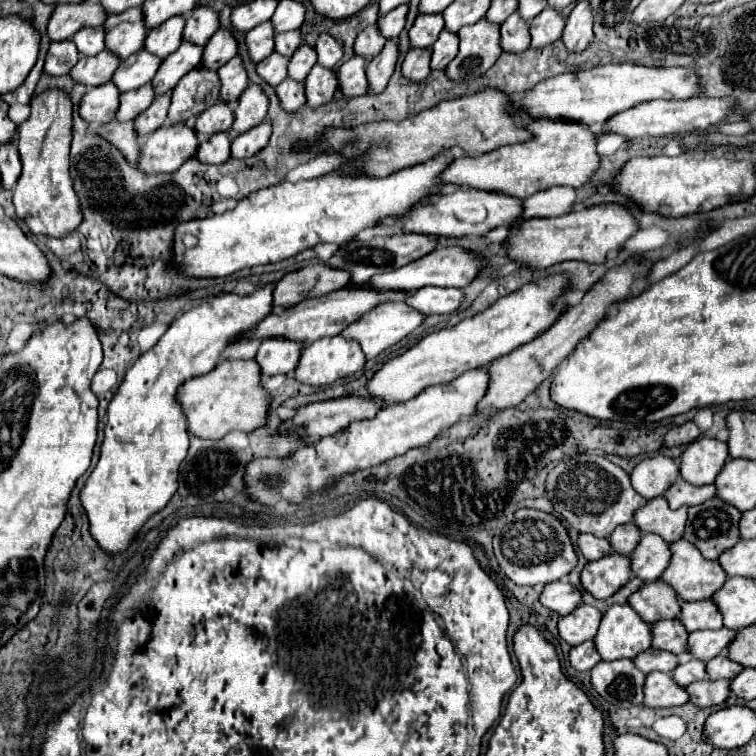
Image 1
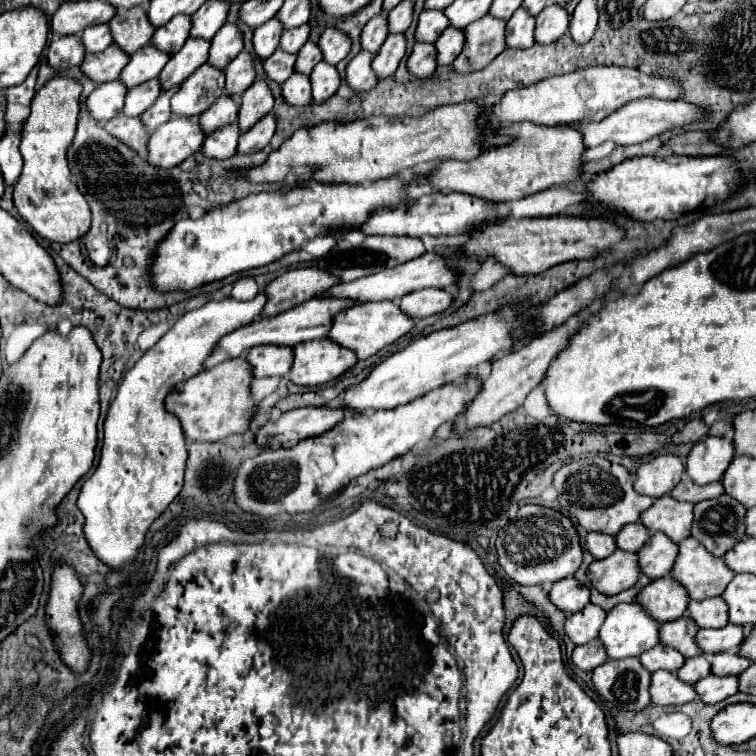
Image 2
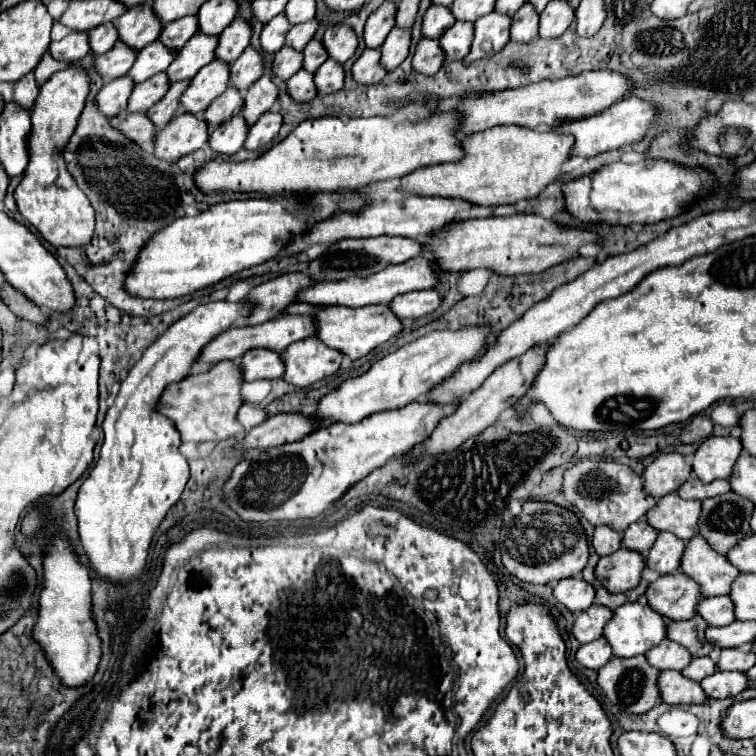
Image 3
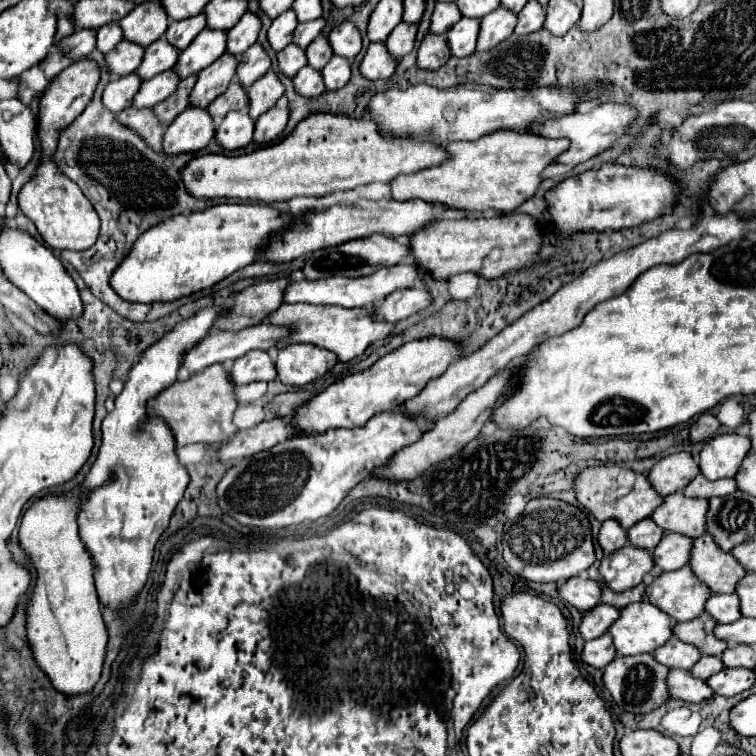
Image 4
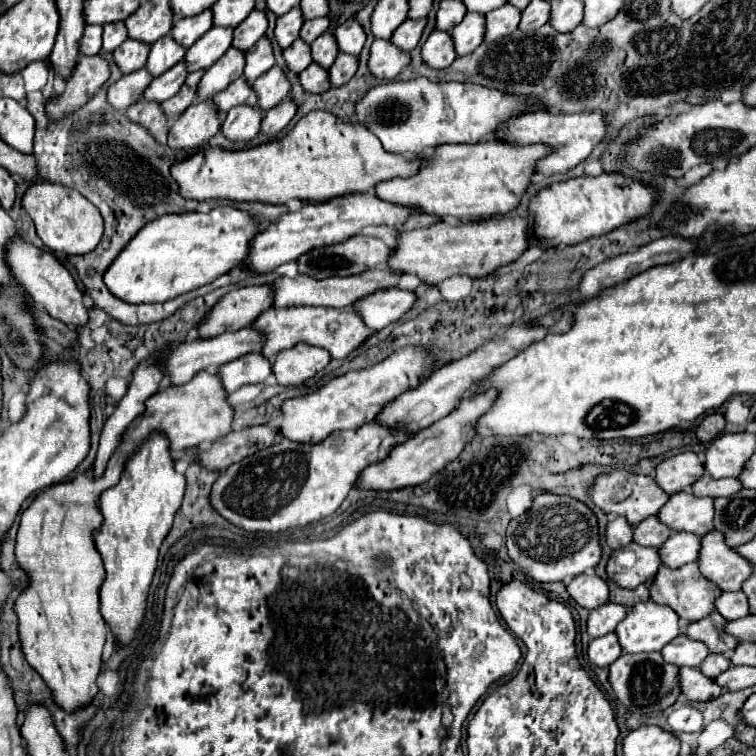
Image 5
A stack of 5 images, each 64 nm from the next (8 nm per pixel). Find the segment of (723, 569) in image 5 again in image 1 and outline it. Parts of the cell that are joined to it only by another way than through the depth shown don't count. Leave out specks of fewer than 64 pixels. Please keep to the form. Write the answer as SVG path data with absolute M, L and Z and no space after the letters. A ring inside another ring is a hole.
M686 540L672 542L670 552L670 564L662 572L660 580L672 586L680 600L708 600L712 592L728 580L716 560L704 560Z

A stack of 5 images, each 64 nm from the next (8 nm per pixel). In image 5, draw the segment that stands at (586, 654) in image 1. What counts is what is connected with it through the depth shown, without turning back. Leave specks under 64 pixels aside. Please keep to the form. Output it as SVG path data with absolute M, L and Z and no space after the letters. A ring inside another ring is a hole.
M610 632L610 634L602 636L602 638L590 640L586 654L588 654L588 660L590 660L594 666L608 668L622 652L620 652L620 646L616 644L616 634Z

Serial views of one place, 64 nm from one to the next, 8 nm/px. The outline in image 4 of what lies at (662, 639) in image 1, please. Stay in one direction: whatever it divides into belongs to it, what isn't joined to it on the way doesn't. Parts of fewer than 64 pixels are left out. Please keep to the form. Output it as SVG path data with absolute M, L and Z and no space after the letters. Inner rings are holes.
M700 614L698 618L694 618L690 622L676 622L672 632L678 640L696 646L700 650L700 654L718 656L728 648L728 644L724 644L722 640L716 640L716 636L712 636L714 626L716 626L716 622L708 614Z

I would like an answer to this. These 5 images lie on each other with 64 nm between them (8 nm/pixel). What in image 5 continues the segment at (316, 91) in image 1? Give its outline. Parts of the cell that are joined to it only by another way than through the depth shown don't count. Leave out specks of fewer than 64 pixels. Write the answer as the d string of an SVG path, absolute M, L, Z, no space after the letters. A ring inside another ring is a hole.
M338 54L334 64L332 64L332 70L328 68L328 80L332 82L332 86L344 86L354 76L356 68L358 68L358 58L356 56Z

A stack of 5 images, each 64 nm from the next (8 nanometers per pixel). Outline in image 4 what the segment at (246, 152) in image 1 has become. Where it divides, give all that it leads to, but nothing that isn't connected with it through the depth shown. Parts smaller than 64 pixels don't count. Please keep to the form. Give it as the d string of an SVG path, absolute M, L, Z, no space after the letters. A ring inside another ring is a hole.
M270 108L256 120L254 128L254 142L256 144L270 144L276 140L276 136L284 130L288 122L288 108Z

